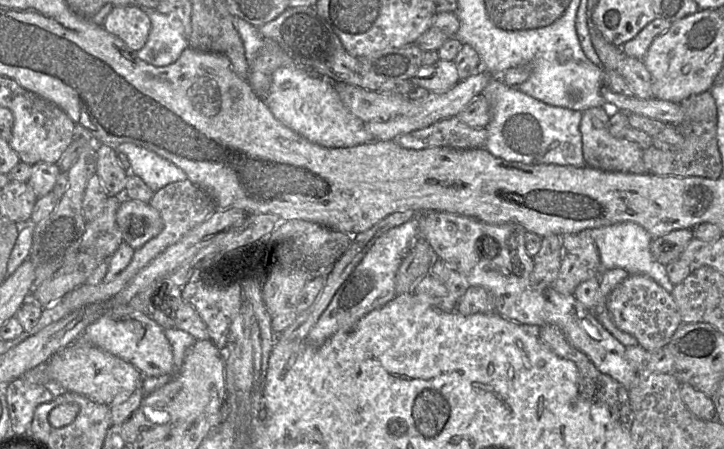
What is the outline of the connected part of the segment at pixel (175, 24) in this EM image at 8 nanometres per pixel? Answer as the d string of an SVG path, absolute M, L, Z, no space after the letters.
M149 11L151 30L145 45L136 56L155 67L165 67L174 63L189 46L182 23L174 14Z

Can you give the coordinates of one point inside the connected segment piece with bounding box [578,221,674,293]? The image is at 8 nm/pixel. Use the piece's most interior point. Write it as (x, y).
(626, 245)

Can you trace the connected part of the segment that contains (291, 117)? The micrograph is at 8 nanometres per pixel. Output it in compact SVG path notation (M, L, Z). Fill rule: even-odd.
M298 66L280 67L274 72L269 95L264 101L279 122L312 143L327 148L347 148L373 141L366 123L344 106L334 83L326 78L310 77Z

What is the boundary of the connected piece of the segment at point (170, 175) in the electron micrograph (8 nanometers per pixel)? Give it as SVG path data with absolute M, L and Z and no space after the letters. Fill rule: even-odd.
M123 143L117 145L115 150L127 156L131 173L140 177L153 192L168 184L188 179L186 174L172 162L143 147Z

